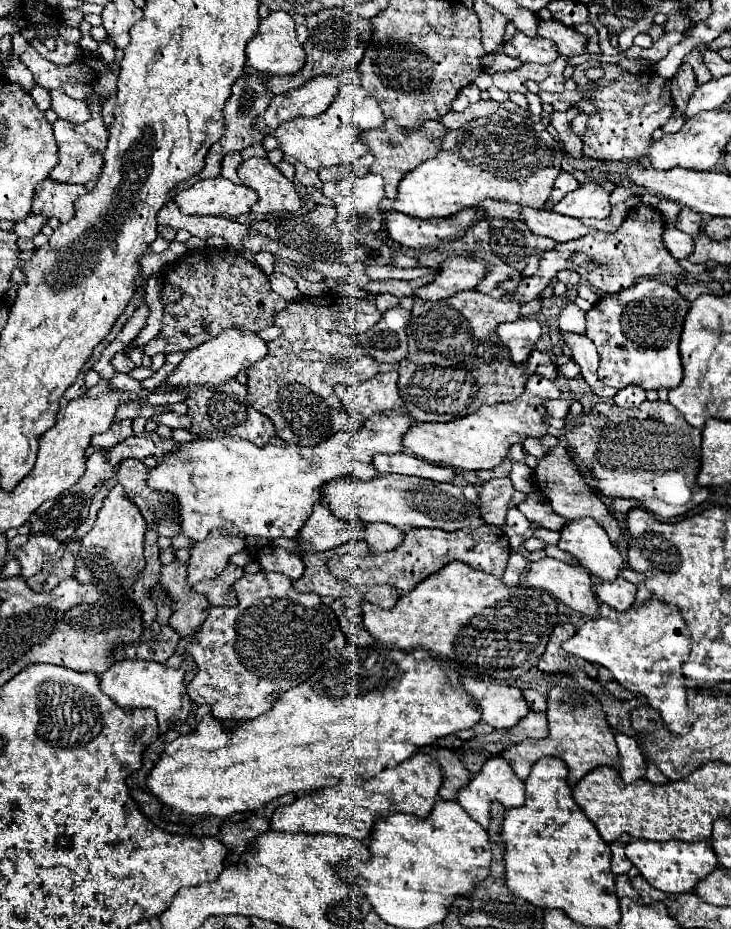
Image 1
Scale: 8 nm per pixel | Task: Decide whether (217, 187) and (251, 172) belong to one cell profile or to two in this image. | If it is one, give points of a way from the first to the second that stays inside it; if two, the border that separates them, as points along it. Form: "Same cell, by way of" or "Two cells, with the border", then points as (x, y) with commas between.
Two cells, with the border (241, 183), (243, 183), (245, 186), (248, 186), (249, 188), (252, 188), (258, 194), (258, 202), (255, 202), (255, 204), (253, 204), (251, 210)

